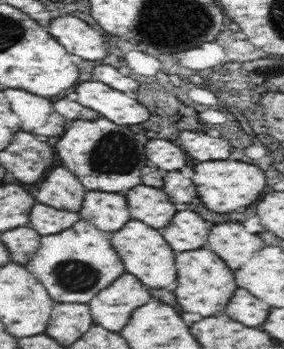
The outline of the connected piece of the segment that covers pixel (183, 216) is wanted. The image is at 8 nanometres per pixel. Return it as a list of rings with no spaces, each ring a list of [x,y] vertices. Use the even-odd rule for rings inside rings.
[[[185,210],[175,214],[171,224],[159,232],[163,234],[163,240],[179,254],[187,250],[197,250],[201,246],[207,248],[205,244],[209,244],[207,236],[211,232],[211,226],[197,212]]]

